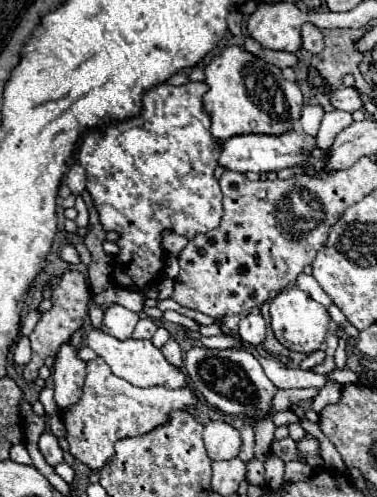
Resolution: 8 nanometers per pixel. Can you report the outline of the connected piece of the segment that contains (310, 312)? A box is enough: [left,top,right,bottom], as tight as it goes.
[271,287,329,353]

